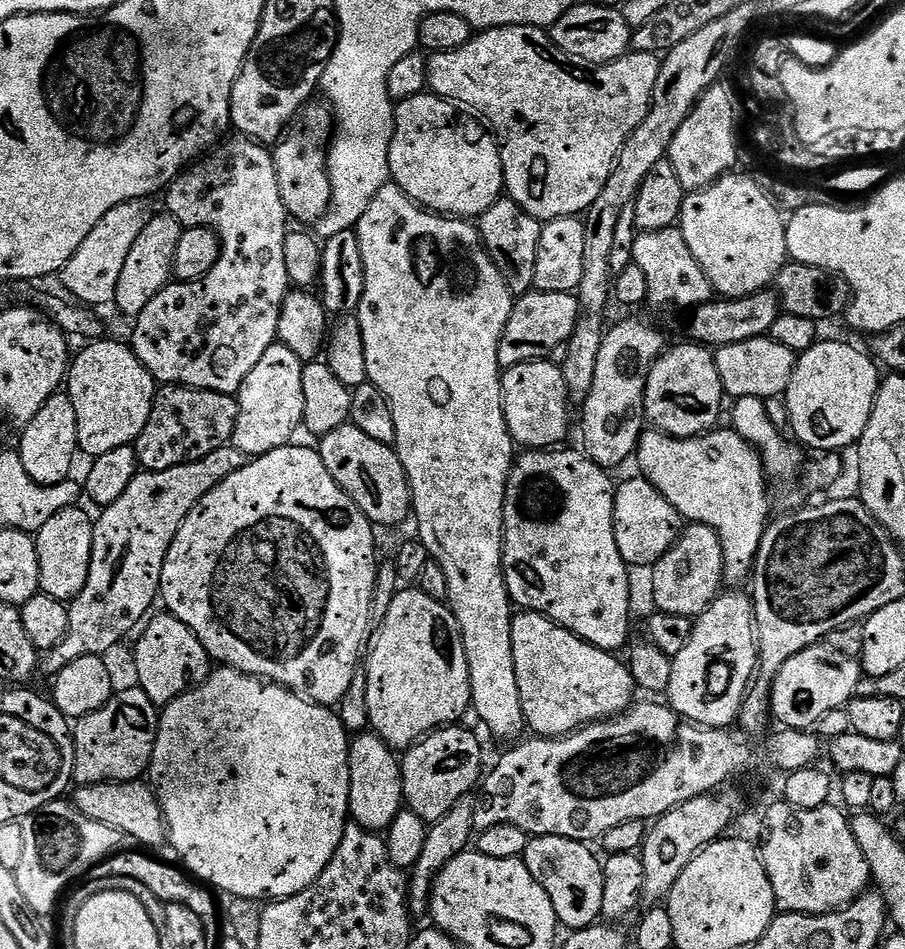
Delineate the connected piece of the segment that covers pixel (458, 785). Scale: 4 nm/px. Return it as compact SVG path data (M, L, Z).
M447 726L430 731L403 753L400 773L404 779L404 803L425 822L441 820L472 787L482 780L480 744L463 726Z

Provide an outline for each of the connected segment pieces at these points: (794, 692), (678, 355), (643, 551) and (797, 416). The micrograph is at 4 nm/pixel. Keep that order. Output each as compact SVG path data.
M827 643L812 644L806 650L794 654L778 670L778 674L772 680L772 699L770 712L780 726L784 728L798 728L812 730L816 723L827 712L836 712L848 705L857 695L860 680L862 681L862 669L859 659L838 654Z
M687 343L680 344L677 348L669 347L661 352L660 357L652 364L648 381L644 387L644 414L647 423L655 431L664 432L667 436L681 438L703 436L704 433L713 431L721 423L720 407L723 406L724 400L726 401L722 378L718 378L715 355L703 344Z
M628 480L614 492L614 534L625 564L651 566L676 545L682 535L682 517L649 480Z
M821 339L810 350L799 353L786 399L791 435L805 449L836 452L839 448L851 449L859 444L866 422L870 422L870 410L882 379L877 361L864 352L840 340Z

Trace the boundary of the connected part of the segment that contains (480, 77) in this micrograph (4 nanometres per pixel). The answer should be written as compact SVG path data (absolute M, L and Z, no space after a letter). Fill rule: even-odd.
M511 24L505 28L483 29L479 34L473 35L472 40L466 42L466 46L458 46L449 52L431 53L428 56L428 88L431 95L441 96L443 100L452 100L486 121L487 127L496 137L496 144L500 148L507 199L513 200L522 211L530 214L534 219L547 222L563 216L580 216L587 213L594 198L598 198L598 194L602 194L602 186L606 186L606 178L610 178L612 166L615 164L622 146L626 146L632 131L638 126L642 126L642 118L646 118L646 114L650 110L654 82L658 82L660 73L660 62L661 57L657 53L629 51L609 64L585 66L583 63L573 62L565 52L554 47L552 37L545 29L531 28L525 24Z

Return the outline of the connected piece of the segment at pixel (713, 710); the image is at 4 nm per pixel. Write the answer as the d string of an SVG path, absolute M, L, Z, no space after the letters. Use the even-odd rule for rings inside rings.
M728 590L717 596L706 611L695 617L690 642L686 642L686 647L672 657L672 673L666 700L668 699L667 703L678 715L699 724L701 728L728 730L739 721L740 707L744 704L744 697L748 695L748 689L757 672L758 645L751 599L745 593L743 596L740 590Z

